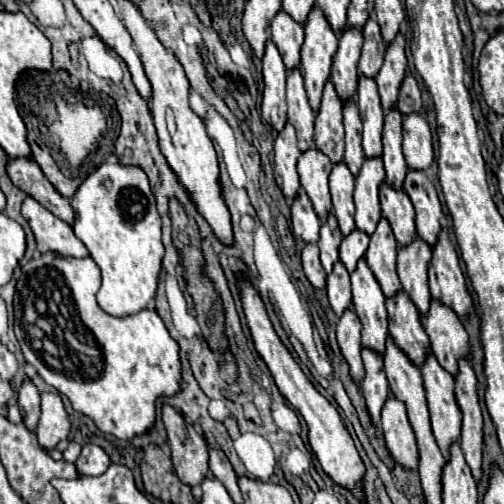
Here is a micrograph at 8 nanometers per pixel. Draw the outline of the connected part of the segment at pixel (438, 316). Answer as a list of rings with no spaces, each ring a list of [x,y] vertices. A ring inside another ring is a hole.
[[[431,301],[429,317],[421,317],[429,341],[433,345],[433,355],[439,365],[453,377],[459,373],[459,359],[467,359],[471,353],[469,335],[461,319],[439,301]]]

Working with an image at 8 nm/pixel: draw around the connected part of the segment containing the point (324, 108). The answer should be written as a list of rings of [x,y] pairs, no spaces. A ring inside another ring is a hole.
[[[333,83],[325,87],[321,109],[315,119],[315,147],[325,153],[333,163],[343,161],[343,121],[341,101]]]

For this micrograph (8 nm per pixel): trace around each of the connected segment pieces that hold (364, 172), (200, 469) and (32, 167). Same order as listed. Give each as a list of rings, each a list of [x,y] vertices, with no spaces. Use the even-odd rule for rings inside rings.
[[[365,159],[359,177],[355,179],[355,223],[357,229],[373,235],[379,219],[381,219],[381,205],[379,205],[379,189],[385,183],[385,169],[381,159],[369,161]]]
[[[167,403],[161,407],[161,417],[177,477],[191,487],[199,485],[201,477],[209,473],[209,447],[205,439],[183,419],[177,409]]]
[[[17,157],[7,159],[7,175],[15,187],[25,191],[29,197],[37,199],[41,205],[45,205],[49,211],[53,211],[57,217],[61,217],[65,223],[73,225],[73,209],[65,197],[61,197],[53,185],[49,185],[47,177],[41,173],[39,165],[31,159]]]

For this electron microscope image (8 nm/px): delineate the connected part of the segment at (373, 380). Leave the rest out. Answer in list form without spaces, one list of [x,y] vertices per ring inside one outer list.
[[[363,349],[363,363],[365,363],[365,379],[361,383],[361,393],[367,403],[367,411],[371,415],[373,425],[381,421],[381,409],[389,399],[389,385],[383,369],[383,359],[377,353],[369,353]]]

